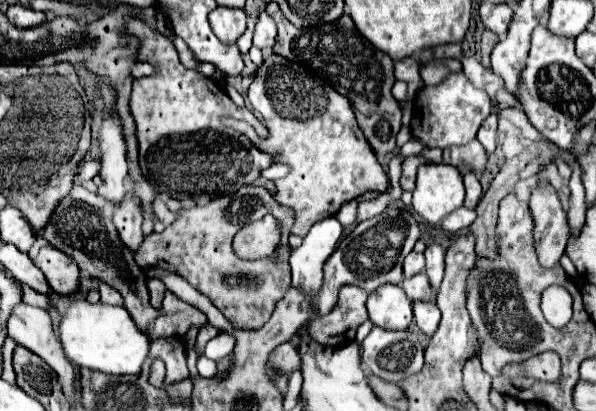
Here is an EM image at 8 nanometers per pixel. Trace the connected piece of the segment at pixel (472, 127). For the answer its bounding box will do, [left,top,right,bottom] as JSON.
[412,71,492,147]

